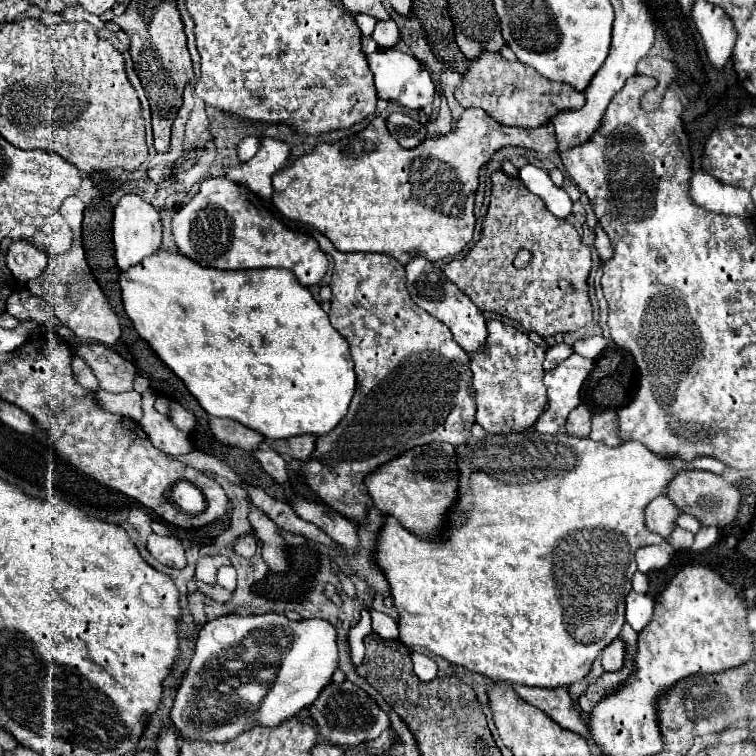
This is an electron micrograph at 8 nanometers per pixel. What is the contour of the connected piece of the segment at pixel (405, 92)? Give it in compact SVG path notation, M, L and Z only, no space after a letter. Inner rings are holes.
M376 50L368 56L370 70L374 74L378 98L382 100L396 100L406 108L420 110L424 106L430 106L434 102L434 86L426 78L426 68L410 54L398 52L398 50ZM428 82L428 84L426 84Z

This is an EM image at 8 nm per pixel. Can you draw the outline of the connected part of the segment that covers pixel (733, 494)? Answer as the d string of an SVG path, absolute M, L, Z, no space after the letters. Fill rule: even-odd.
M684 470L680 472L666 488L666 496L676 504L678 510L694 516L696 520L700 520L702 526L728 526L734 518L730 518L730 512L726 512L726 508L736 508L740 506L740 492L728 484L722 476L718 474L710 474L704 470Z

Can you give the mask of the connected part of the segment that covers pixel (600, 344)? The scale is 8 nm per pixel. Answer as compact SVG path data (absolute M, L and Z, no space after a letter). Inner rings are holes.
M590 336L590 338L574 342L572 346L574 346L576 354L582 354L588 360L598 360L612 346L612 342L604 336Z

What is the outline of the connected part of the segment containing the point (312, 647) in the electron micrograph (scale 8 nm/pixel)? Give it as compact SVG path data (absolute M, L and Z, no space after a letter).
M282 614L220 616L212 622L206 622L198 634L196 652L170 712L174 730L186 742L228 742L240 736L244 730L256 726L278 728L318 698L318 694L330 684L330 676L336 666L336 630L326 620L314 618L294 622Z

